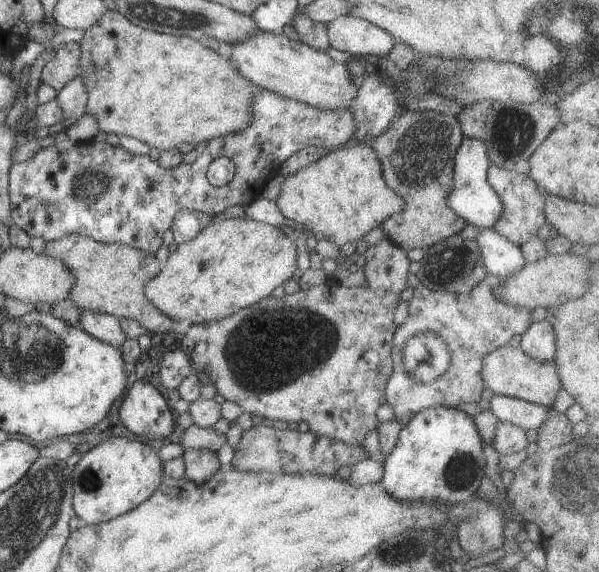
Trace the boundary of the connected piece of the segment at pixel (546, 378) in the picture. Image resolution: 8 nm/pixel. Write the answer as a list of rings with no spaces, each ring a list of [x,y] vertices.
[[[509,343],[484,357],[482,381],[484,388],[490,389],[492,395],[506,395],[547,407],[552,406],[561,389],[561,379],[554,360],[536,361],[528,357],[522,348],[513,347]]]

